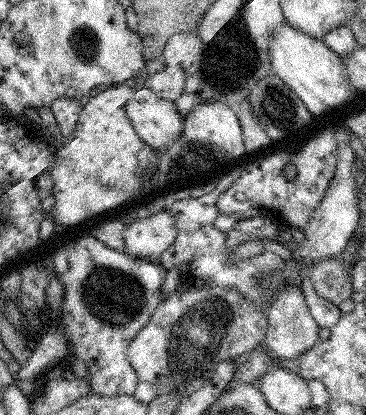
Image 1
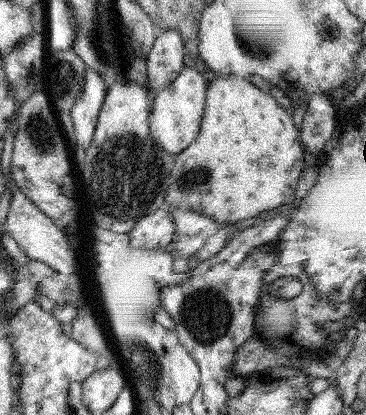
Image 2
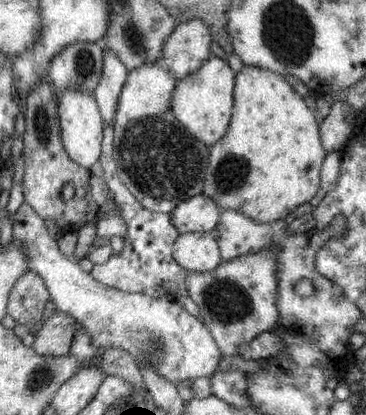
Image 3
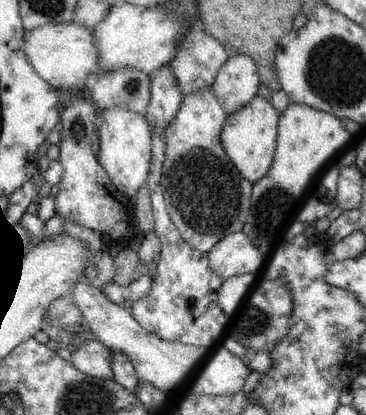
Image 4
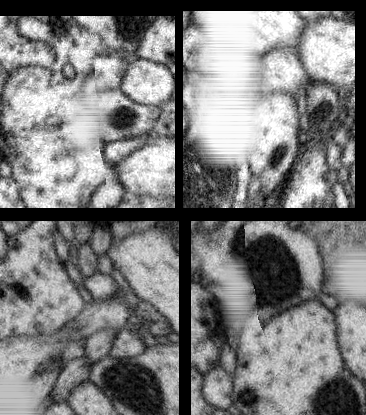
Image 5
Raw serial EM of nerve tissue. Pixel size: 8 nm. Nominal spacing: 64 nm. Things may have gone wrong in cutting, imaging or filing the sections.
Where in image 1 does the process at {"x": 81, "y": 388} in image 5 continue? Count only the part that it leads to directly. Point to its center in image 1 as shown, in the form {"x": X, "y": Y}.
{"x": 284, "y": 391}

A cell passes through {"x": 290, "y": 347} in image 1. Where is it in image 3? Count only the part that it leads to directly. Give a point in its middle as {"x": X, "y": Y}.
{"x": 56, "y": 335}

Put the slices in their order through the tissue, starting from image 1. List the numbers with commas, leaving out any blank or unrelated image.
1, 2, 3, 4, 5

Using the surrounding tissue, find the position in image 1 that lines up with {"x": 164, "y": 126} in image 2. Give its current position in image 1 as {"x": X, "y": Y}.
{"x": 169, "y": 126}

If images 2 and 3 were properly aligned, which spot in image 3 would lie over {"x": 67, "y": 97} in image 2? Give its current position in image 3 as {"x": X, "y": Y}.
{"x": 90, "y": 89}

